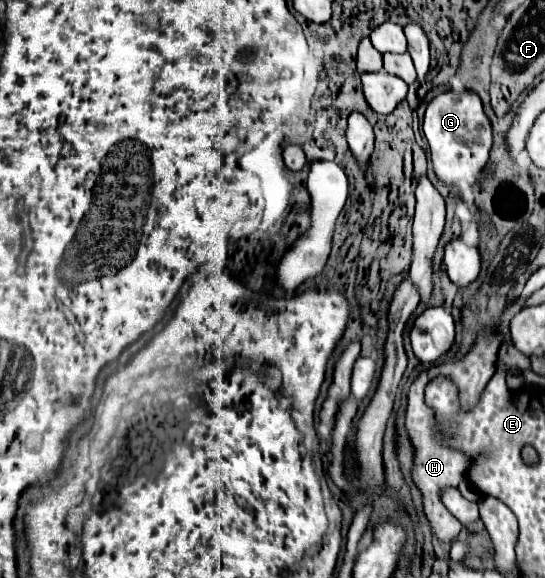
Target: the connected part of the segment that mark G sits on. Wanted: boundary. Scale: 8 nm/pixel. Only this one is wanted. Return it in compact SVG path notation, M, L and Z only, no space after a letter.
M448 90L438 94L426 108L424 134L430 144L430 156L438 178L446 184L466 180L470 186L474 186L484 162L488 162L488 150L492 146L492 126L482 110L478 94L474 90Z

